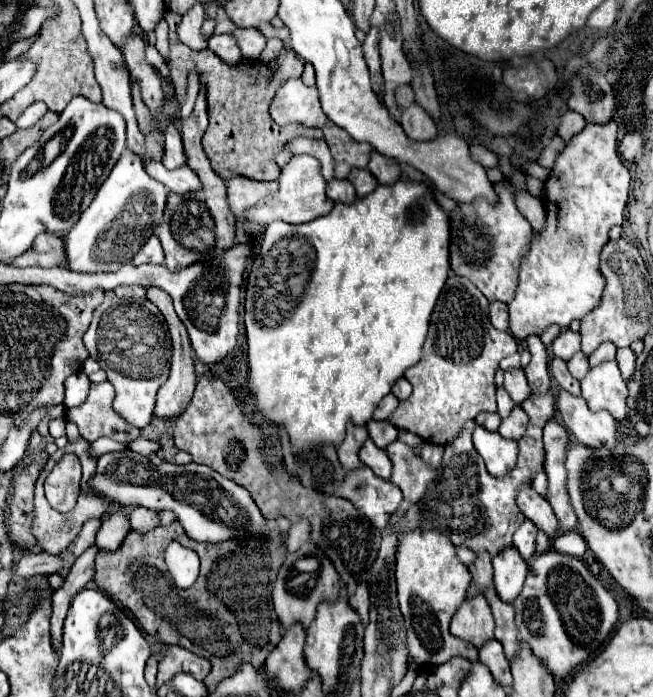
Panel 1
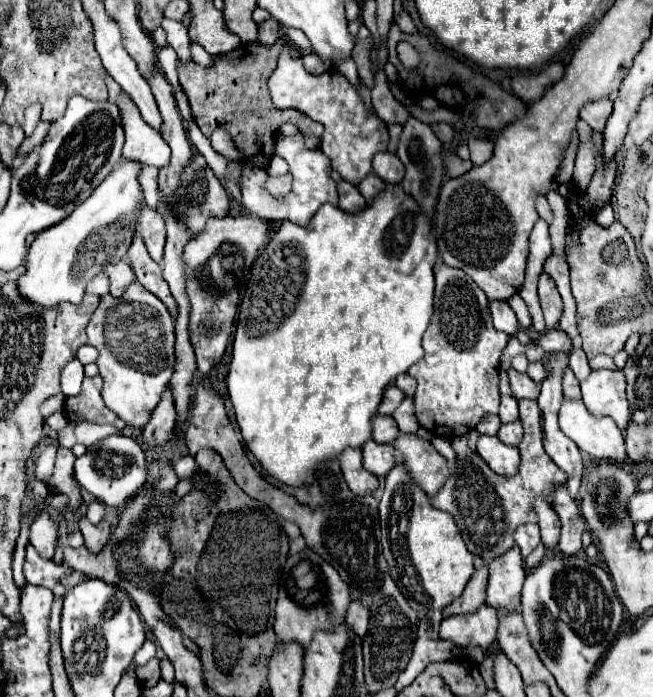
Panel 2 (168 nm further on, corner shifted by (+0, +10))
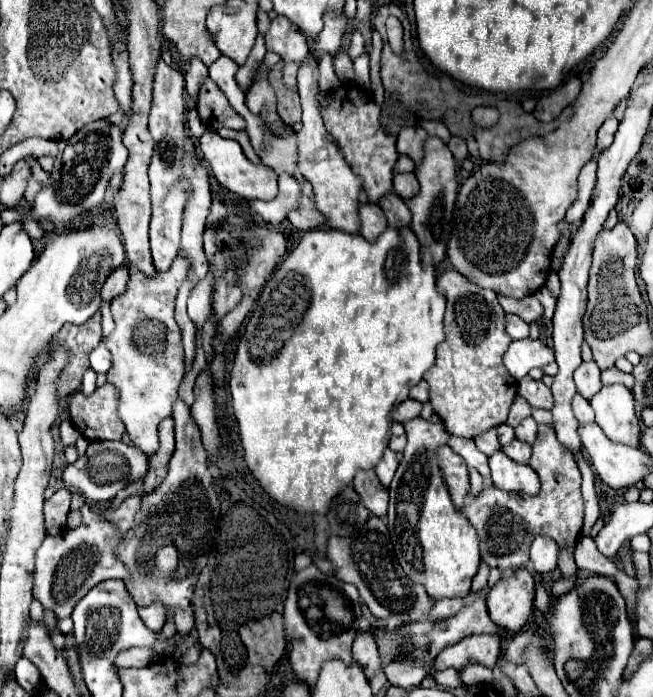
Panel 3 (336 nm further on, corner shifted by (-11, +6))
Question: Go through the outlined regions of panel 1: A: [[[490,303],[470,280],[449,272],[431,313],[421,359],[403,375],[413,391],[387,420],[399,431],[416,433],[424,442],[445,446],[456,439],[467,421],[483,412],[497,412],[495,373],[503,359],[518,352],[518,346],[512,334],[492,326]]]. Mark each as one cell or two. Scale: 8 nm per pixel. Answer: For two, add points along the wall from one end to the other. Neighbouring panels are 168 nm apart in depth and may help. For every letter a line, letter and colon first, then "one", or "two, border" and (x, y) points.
A: one

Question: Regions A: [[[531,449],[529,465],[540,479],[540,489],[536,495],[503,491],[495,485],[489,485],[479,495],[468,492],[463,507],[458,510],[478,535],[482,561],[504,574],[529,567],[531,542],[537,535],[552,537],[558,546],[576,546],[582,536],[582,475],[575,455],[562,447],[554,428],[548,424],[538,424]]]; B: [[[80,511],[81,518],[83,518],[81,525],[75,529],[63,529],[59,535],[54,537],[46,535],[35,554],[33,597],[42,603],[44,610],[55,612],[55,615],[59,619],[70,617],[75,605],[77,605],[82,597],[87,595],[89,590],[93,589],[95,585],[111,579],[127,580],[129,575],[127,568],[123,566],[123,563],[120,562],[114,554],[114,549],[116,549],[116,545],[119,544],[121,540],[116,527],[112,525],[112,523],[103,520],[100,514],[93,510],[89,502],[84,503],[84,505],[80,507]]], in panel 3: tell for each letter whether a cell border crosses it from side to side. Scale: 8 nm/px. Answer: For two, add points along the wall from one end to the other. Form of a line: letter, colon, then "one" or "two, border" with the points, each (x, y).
A: one
B: one

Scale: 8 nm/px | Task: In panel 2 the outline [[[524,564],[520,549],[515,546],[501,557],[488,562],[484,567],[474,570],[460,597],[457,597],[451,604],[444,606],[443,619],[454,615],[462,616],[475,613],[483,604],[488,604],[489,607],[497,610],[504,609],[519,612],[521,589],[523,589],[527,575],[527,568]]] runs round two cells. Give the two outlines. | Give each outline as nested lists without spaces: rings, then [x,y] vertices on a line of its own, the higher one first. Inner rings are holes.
[[[518,546],[486,564],[489,577],[485,604],[497,610],[519,612],[521,589],[525,583],[527,568]]]
[[[486,565],[474,570],[460,597],[457,597],[451,604],[444,606],[443,619],[454,615],[462,616],[475,613],[481,605],[485,604],[488,577]]]

